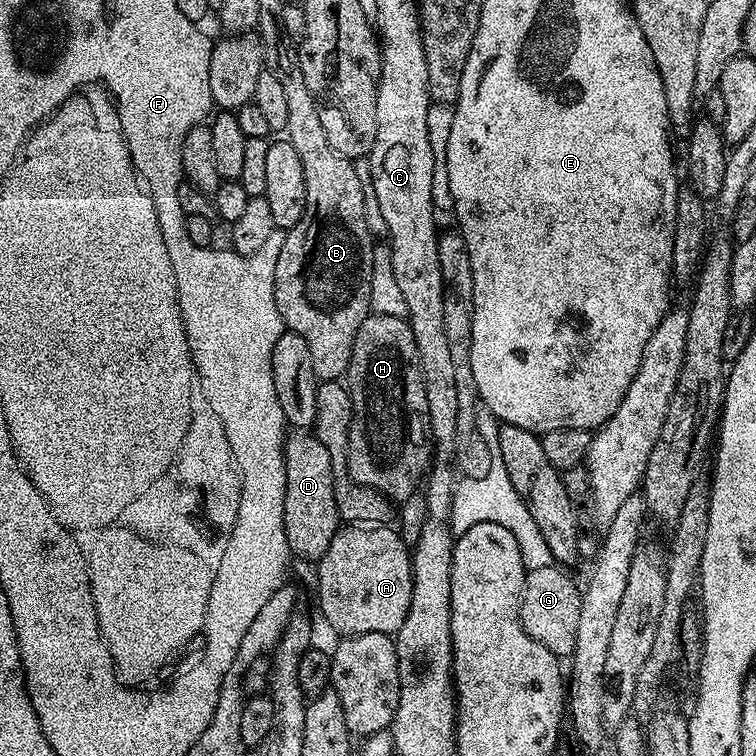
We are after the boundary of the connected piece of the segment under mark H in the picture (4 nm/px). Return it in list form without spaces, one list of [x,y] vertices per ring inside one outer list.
[[[370,314],[358,326],[346,387],[352,399],[352,428],[348,432],[350,478],[378,490],[393,502],[403,502],[418,492],[430,468],[426,390],[414,334],[405,317]]]

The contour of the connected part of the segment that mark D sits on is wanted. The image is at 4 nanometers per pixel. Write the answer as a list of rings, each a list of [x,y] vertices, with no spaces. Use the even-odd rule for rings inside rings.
[[[294,435],[284,445],[286,497],[283,503],[283,526],[289,551],[295,557],[298,555],[314,562],[326,552],[342,521],[338,514],[337,499],[334,498],[333,464],[326,446],[315,435]]]

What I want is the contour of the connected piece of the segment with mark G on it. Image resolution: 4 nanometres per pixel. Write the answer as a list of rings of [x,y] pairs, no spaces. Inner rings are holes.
[[[560,566],[525,571],[524,589],[520,595],[520,621],[526,634],[558,658],[571,657],[578,638],[578,614],[582,611],[581,585],[576,585],[564,572],[567,571]]]

